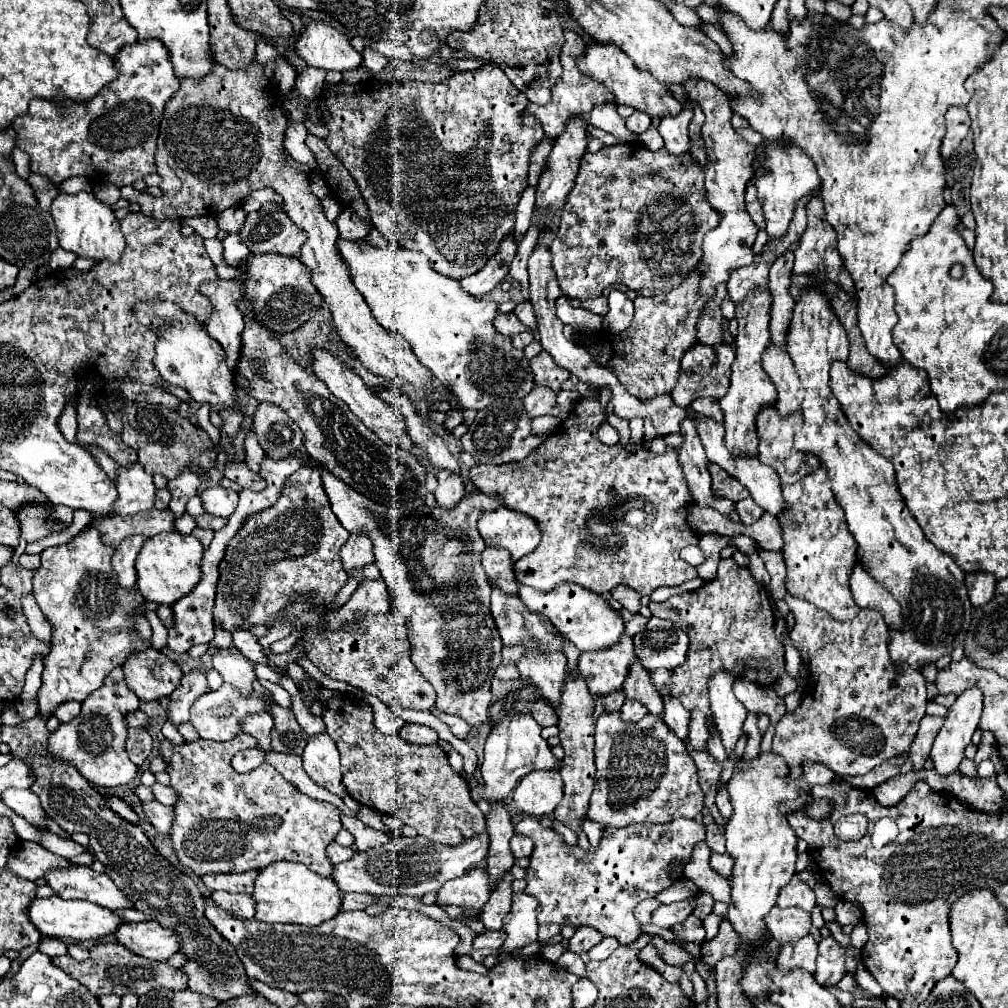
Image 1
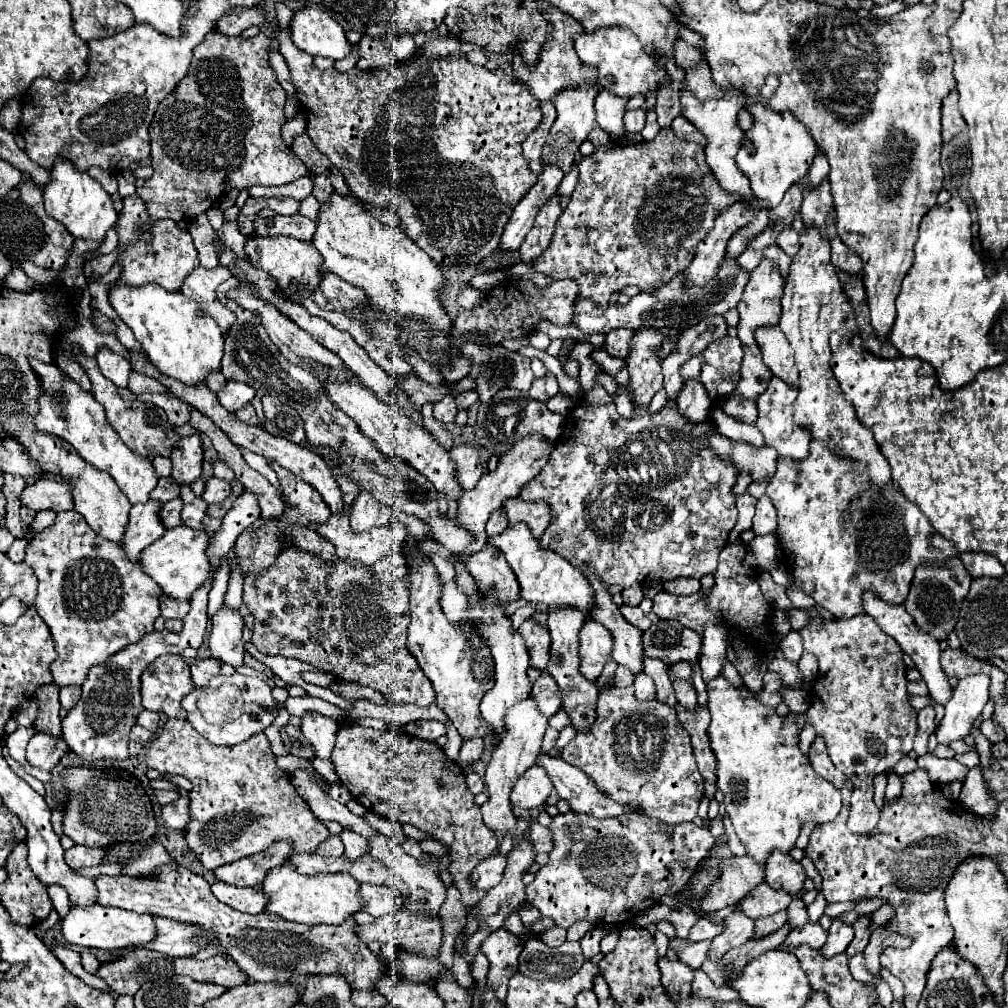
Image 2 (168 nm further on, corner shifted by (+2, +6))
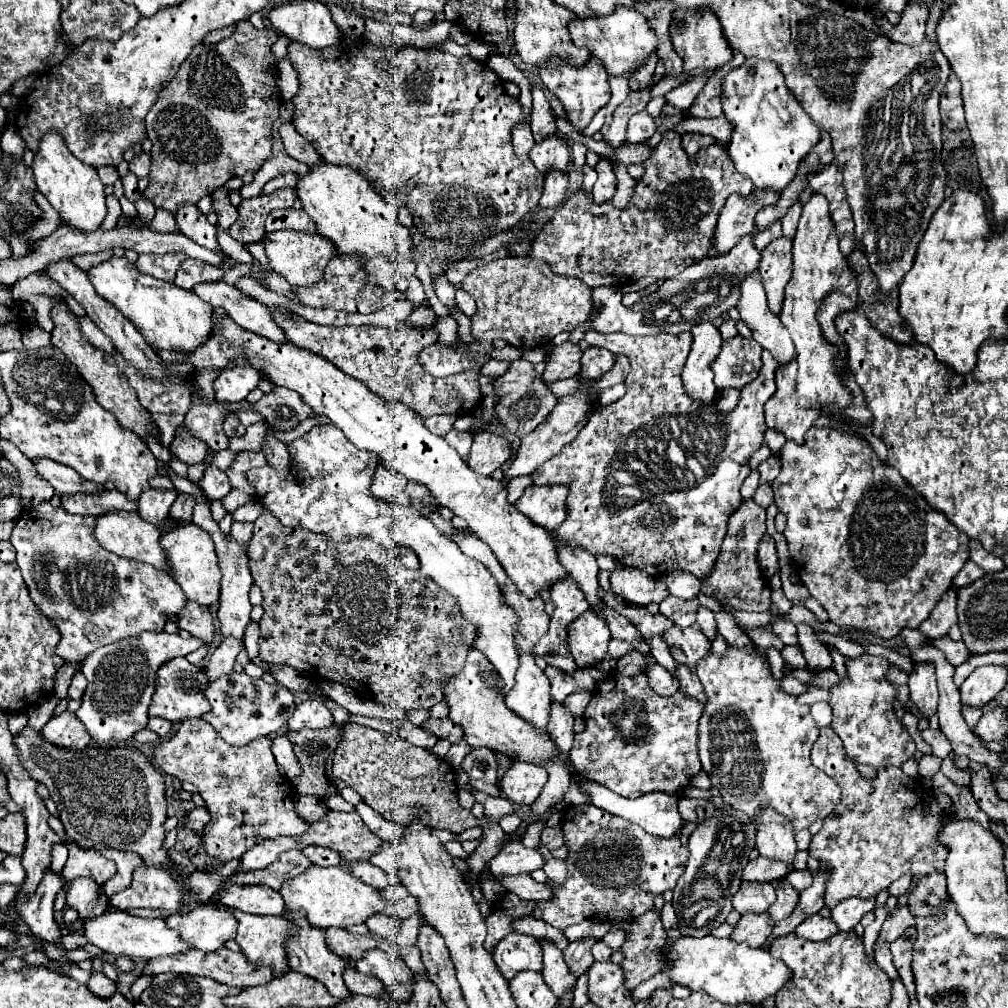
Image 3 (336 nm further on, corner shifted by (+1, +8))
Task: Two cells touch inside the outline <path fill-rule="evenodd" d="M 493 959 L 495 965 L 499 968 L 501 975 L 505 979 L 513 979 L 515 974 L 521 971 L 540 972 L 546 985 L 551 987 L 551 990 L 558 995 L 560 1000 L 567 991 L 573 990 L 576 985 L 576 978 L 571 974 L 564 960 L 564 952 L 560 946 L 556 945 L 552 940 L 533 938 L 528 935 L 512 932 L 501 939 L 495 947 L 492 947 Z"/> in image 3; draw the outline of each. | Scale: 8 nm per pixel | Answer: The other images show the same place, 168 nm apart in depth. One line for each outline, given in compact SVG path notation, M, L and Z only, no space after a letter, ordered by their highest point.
M512 932L492 947L495 965L505 979L513 979L521 971L543 969L542 947L537 938Z
M538 940L542 947L543 969L540 971L546 985L558 995L560 1000L567 991L573 990L576 985L576 978L571 974L564 960L564 952L560 946L552 940Z

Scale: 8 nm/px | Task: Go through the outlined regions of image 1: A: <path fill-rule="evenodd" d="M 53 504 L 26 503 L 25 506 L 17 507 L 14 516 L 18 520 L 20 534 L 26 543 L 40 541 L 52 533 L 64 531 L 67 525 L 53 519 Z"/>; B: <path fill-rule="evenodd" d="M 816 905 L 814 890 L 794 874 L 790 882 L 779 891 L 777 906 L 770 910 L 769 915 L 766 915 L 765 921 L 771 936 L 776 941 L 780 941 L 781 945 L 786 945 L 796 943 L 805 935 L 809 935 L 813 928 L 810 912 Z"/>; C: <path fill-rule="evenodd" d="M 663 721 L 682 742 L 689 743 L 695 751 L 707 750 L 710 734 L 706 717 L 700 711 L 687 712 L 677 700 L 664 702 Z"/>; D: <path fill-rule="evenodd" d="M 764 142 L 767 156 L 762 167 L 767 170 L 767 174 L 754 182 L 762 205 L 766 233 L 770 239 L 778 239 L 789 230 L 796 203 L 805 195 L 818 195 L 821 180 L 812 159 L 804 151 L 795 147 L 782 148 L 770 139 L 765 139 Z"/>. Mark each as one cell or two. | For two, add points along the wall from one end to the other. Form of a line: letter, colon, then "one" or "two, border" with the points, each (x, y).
A: one
B: two, border (776, 906), (801, 907), (809, 913)
C: two, border (691, 712), (688, 721), (687, 741)
D: one

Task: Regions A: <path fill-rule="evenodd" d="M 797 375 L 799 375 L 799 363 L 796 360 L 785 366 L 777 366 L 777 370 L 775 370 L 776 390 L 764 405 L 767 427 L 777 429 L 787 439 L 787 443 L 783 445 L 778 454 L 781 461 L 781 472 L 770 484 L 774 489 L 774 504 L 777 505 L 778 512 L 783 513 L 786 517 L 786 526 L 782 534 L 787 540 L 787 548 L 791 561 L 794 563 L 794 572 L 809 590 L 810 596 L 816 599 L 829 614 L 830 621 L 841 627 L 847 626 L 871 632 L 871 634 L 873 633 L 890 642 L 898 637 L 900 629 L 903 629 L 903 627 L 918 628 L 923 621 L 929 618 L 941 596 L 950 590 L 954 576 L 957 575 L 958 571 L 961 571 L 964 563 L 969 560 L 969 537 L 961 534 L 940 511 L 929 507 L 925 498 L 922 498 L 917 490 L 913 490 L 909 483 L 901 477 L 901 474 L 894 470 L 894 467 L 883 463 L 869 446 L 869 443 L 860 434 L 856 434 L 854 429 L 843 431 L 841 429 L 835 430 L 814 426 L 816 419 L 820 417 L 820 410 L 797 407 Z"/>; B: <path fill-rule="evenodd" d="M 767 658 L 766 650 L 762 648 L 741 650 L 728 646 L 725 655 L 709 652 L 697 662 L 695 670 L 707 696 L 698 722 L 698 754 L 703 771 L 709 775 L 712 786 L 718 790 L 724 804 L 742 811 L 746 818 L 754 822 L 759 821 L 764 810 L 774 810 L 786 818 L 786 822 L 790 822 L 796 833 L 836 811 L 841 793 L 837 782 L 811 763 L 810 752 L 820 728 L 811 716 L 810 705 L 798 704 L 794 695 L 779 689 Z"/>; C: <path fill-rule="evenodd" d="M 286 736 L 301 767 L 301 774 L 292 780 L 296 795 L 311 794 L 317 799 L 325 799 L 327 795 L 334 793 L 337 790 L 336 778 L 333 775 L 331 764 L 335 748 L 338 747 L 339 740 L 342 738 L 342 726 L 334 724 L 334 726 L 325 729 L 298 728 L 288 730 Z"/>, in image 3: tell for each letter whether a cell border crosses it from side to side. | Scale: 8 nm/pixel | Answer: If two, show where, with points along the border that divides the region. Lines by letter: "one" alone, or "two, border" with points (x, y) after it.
A: two, border (813, 426), (804, 434), (804, 441), (801, 444), (790, 439), (787, 440)
B: one
C: one

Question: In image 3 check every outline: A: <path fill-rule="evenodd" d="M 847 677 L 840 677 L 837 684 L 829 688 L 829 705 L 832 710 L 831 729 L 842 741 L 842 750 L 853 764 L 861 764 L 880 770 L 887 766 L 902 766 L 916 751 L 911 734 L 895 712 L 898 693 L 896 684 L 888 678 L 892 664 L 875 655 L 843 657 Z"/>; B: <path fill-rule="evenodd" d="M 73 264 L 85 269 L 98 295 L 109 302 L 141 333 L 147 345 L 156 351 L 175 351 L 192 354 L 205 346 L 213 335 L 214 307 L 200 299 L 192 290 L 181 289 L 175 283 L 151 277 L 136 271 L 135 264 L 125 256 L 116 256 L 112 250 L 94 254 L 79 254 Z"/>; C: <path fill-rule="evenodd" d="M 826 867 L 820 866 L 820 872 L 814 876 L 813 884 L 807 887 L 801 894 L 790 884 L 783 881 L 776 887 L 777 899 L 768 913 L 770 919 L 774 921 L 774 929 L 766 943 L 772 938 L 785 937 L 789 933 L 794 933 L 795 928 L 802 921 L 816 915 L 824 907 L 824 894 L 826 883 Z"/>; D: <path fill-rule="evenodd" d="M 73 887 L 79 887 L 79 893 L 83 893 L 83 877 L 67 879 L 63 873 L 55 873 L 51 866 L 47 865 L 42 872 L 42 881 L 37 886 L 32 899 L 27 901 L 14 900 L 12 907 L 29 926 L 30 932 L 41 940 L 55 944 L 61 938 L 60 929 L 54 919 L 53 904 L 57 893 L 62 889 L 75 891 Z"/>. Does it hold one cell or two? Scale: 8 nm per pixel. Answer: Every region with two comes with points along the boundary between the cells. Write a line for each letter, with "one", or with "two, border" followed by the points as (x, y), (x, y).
A: one
B: two, border (113, 253), (108, 259), (86, 270)
C: two, border (799, 894), (792, 911), (775, 923)
D: one

